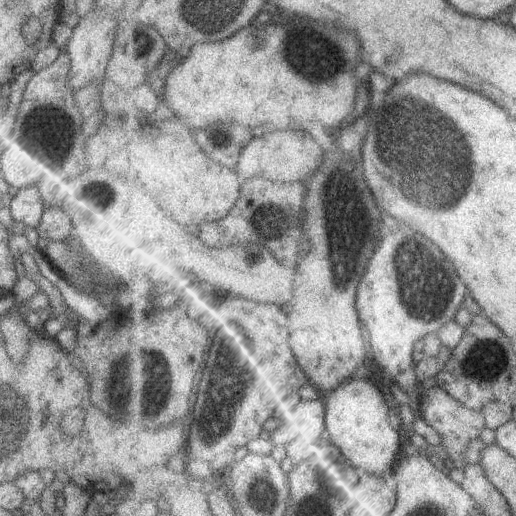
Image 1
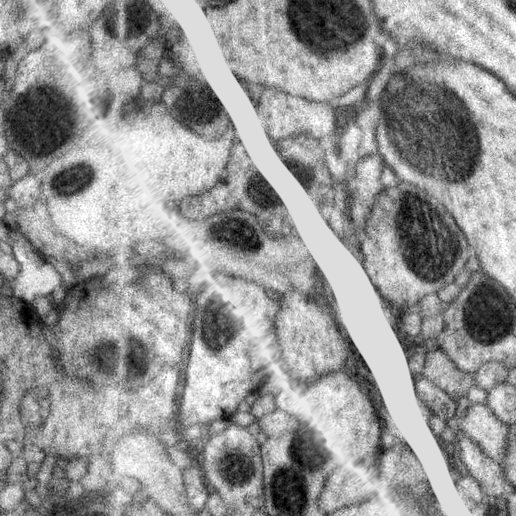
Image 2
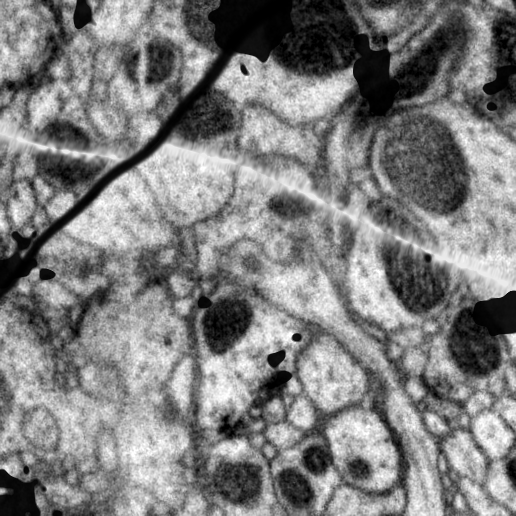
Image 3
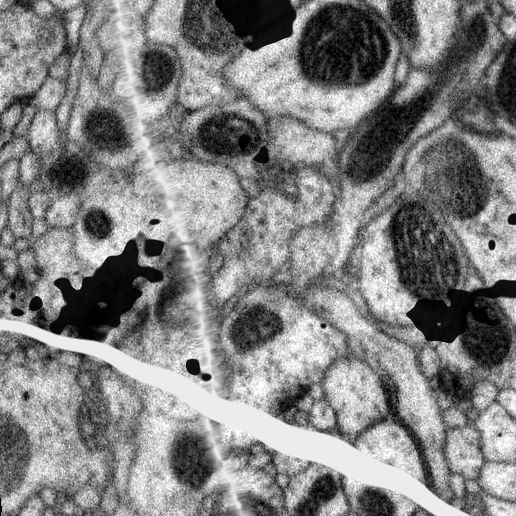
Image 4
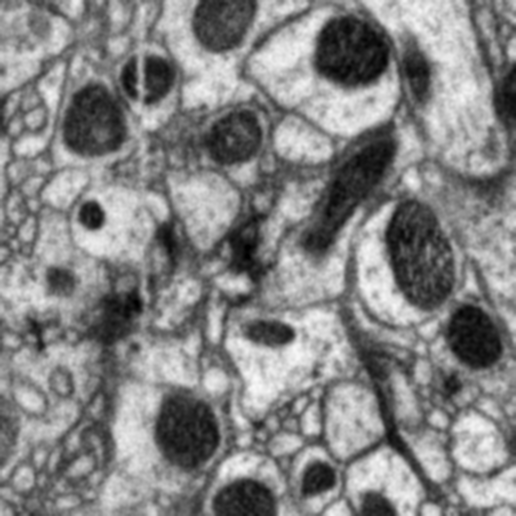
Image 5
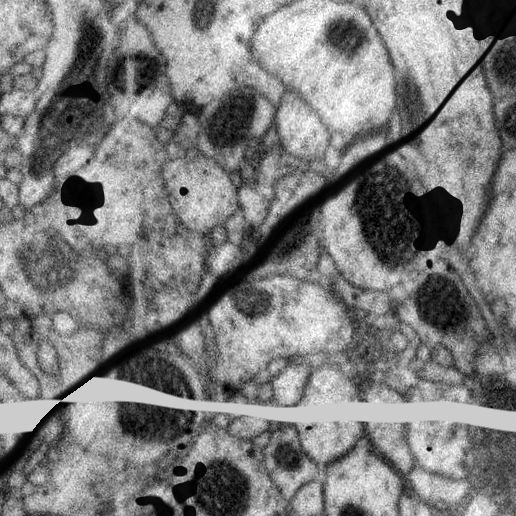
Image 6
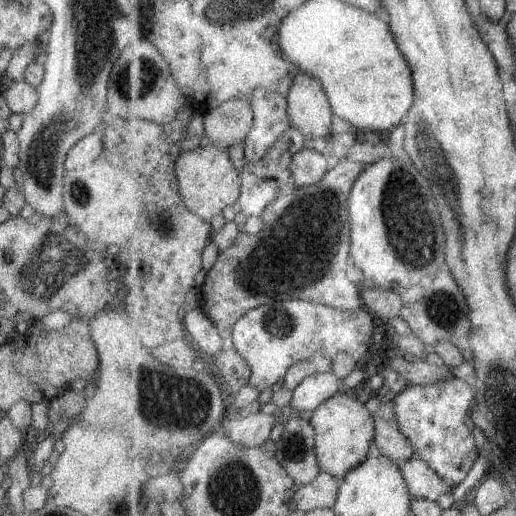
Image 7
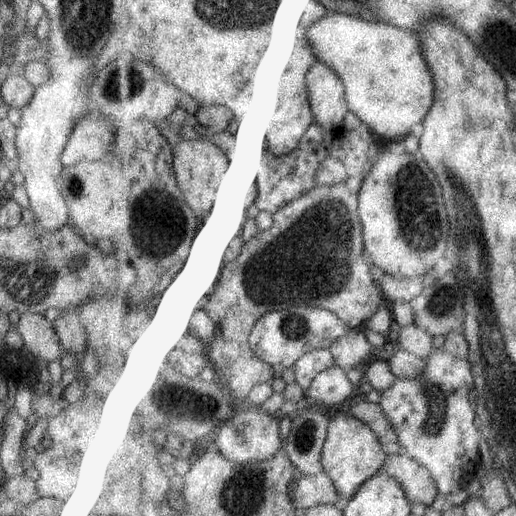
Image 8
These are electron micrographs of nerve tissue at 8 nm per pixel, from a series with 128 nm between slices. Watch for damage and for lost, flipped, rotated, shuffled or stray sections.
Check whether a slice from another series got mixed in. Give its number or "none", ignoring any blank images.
none

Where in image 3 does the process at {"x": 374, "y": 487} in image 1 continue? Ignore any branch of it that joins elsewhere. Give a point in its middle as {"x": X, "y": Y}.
{"x": 348, "y": 506}

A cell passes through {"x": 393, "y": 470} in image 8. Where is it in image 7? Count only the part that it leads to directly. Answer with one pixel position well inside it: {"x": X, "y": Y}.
{"x": 424, "y": 481}

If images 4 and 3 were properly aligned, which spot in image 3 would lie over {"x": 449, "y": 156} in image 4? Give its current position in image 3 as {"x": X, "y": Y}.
{"x": 427, "y": 148}

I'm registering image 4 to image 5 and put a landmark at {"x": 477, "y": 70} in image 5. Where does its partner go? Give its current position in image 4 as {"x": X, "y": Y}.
{"x": 479, "y": 53}

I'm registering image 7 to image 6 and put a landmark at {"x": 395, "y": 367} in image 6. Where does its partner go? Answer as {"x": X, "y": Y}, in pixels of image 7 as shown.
{"x": 408, "y": 379}

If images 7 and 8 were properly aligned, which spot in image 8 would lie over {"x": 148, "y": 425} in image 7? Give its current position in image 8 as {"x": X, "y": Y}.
{"x": 161, "y": 430}

